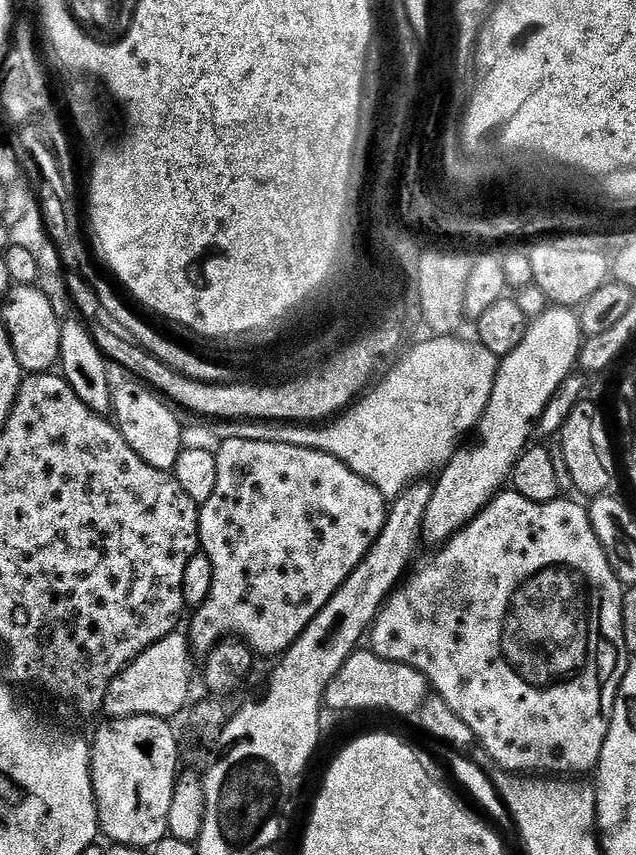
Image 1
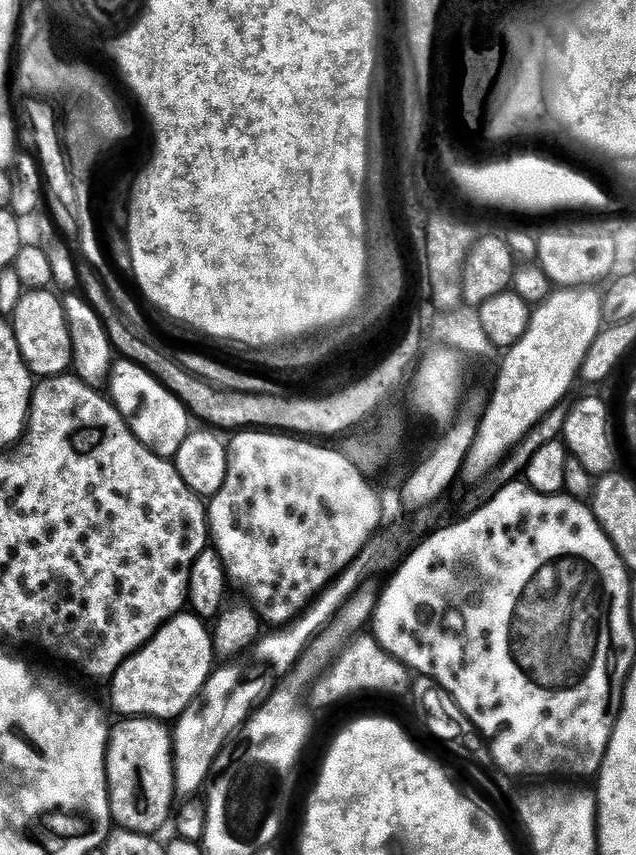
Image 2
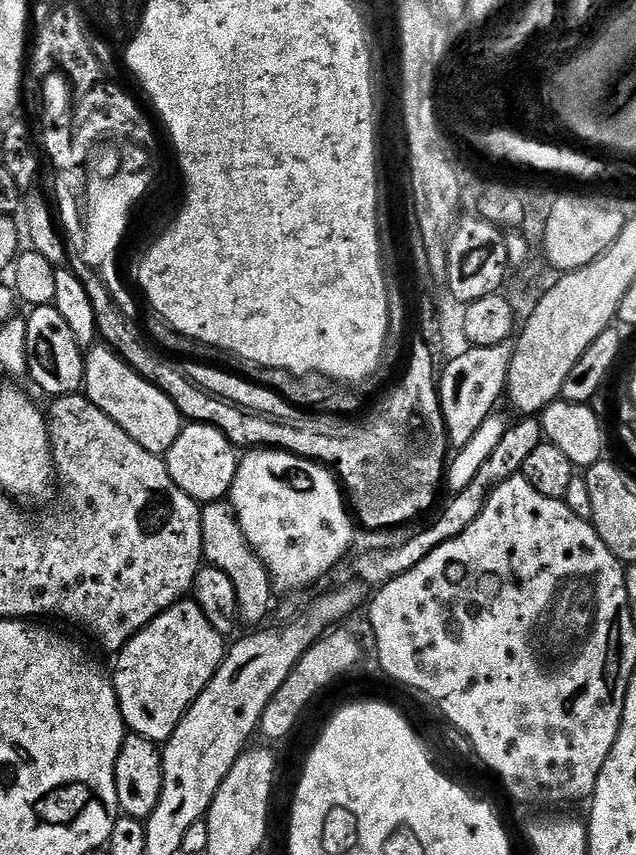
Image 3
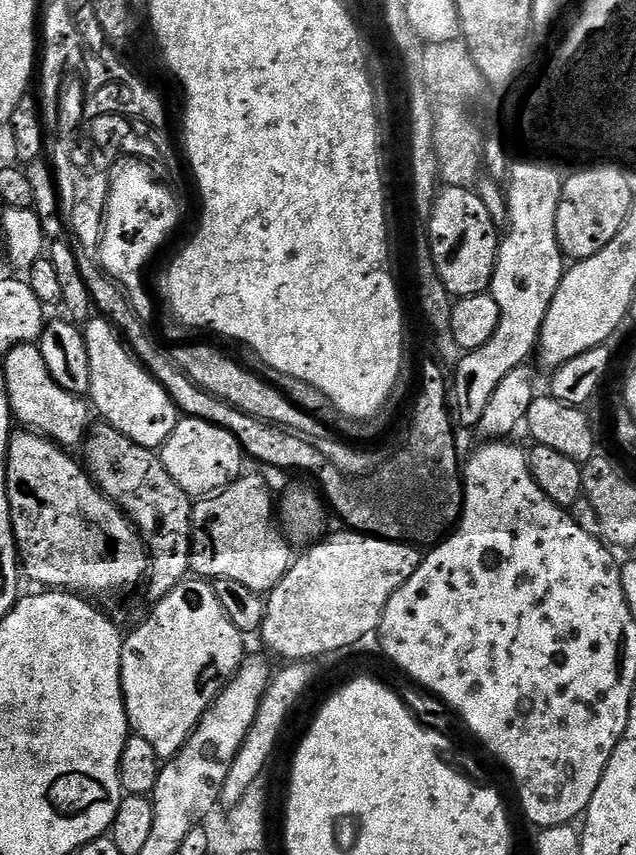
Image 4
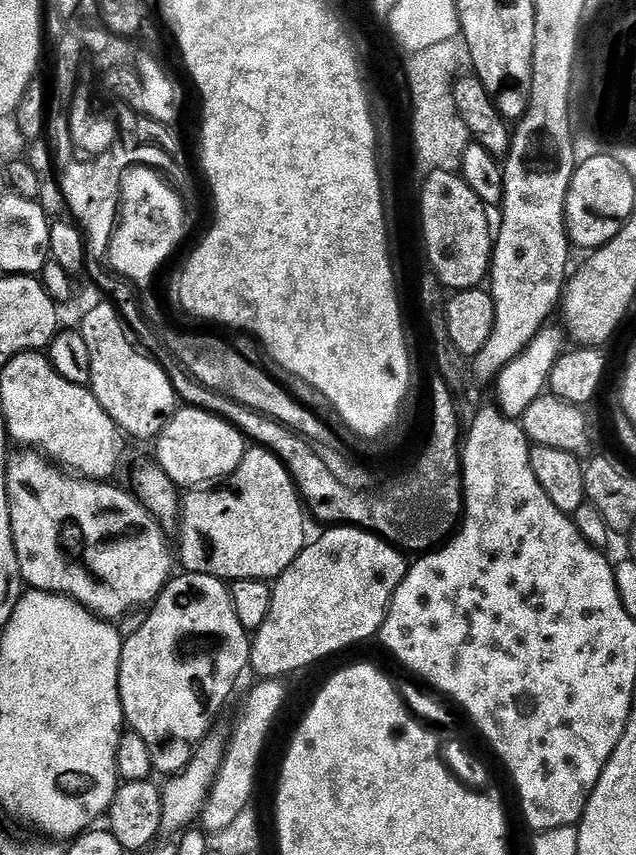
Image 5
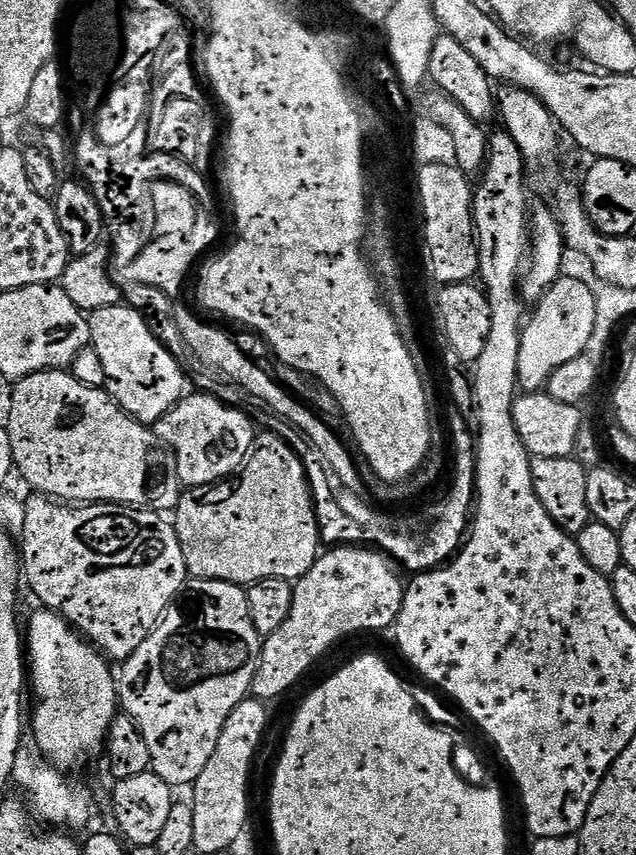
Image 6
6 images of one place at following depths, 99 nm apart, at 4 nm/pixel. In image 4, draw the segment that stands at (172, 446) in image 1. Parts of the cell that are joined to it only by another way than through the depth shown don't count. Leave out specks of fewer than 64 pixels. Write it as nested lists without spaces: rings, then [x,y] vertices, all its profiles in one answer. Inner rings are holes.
[[[107,318],[99,319],[89,319],[82,328],[86,352],[89,354],[90,382],[87,395],[92,396],[92,400],[90,399],[91,407],[95,411],[96,408],[100,411],[99,419],[103,423],[110,425],[114,430],[118,430],[126,438],[130,438],[130,442],[134,442],[143,448],[158,450],[166,442],[166,438],[170,438],[170,434],[174,434],[174,426],[178,419],[177,406],[172,401],[168,389],[163,384],[159,384],[153,378],[152,373],[132,355],[116,325]]]

